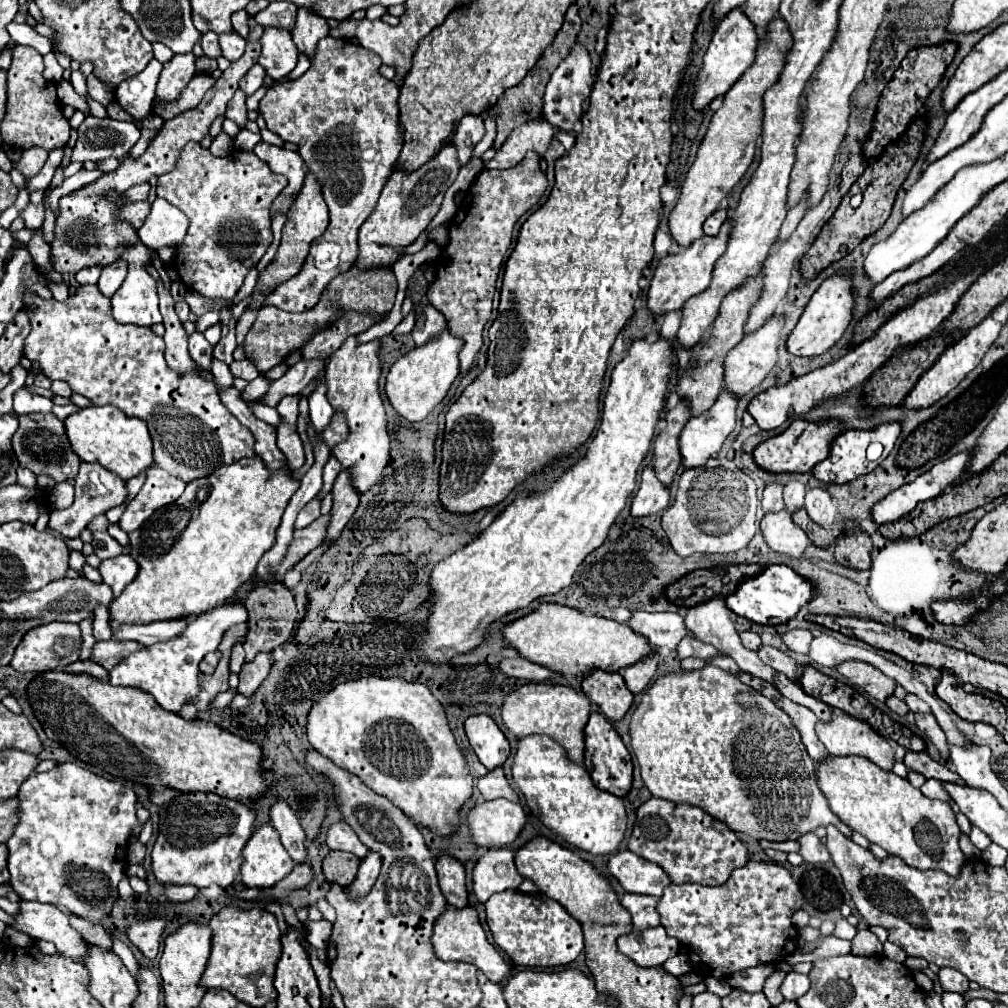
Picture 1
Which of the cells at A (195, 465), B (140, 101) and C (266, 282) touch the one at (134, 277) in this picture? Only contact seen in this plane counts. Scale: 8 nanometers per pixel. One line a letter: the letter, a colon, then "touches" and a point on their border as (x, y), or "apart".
A: touches (122, 323)
B: apart
C: apart

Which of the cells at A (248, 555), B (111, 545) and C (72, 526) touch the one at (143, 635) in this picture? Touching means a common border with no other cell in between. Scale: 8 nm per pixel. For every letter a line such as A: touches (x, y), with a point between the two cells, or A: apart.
A: touches (149, 623)
B: apart
C: apart

